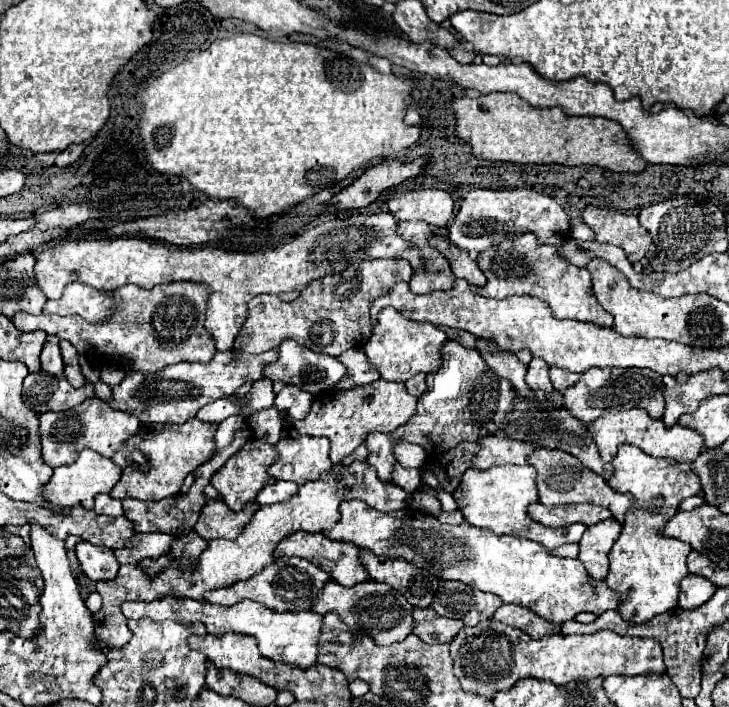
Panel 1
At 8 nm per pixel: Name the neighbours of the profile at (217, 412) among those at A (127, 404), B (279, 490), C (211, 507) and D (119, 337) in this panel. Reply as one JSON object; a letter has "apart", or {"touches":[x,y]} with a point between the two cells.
{"A":{"touches":[221,397]},"B":"apart","C":"apart","D":"apart"}

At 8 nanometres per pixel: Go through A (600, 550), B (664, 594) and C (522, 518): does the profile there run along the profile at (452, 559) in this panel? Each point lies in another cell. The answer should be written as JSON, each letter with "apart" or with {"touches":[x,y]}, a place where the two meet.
{"A":{"touches":[587,571]},"B":{"touches":[614,591]},"C":{"touches":[507,534]}}

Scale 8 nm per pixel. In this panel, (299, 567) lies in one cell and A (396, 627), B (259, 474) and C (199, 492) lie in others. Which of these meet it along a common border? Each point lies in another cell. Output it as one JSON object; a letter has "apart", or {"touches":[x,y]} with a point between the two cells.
{"A":{"touches":[319,593]},"B":"apart","C":"apart"}

